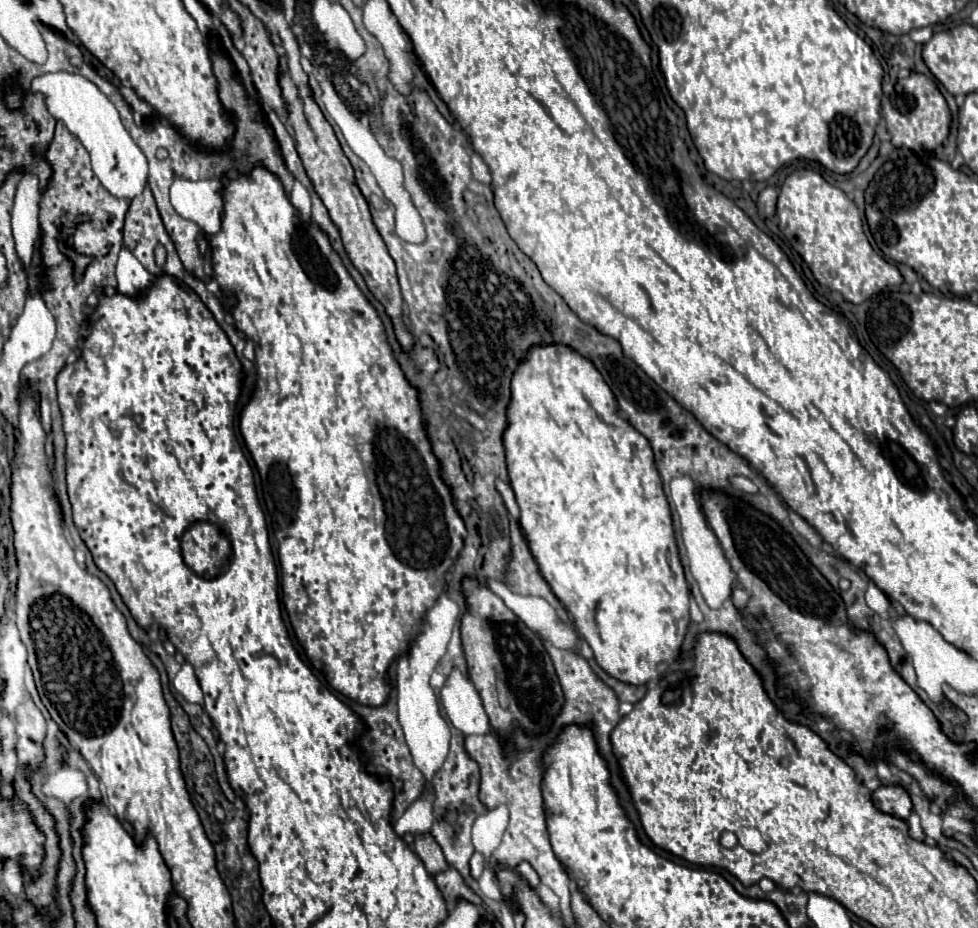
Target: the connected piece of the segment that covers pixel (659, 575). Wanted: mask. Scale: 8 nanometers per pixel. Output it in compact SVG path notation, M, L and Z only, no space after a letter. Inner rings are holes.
M538 342L528 348L528 352L518 360L512 380L510 380L510 404L506 410L508 428L504 430L504 454L510 476L510 486L516 494L516 502L520 506L520 530L528 542L528 548L538 564L540 574L550 584L554 596L566 606L568 614L574 618L578 632L592 646L596 662L614 678L626 680L628 684L646 684L652 678L660 678L666 670L664 666L676 662L680 644L686 634L686 626L690 622L688 612L688 582L684 578L684 568L680 564L678 546L674 538L674 526L670 516L670 506L666 494L662 490L662 478L654 464L654 452L646 436L642 436L628 420L620 418L620 408L614 392L604 382L602 374L594 366L594 362L582 356L578 350L564 344L546 344Z

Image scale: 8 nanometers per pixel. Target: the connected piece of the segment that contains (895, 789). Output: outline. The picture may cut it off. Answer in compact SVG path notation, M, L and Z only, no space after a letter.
M880 786L874 794L872 794L874 804L886 812L886 814L894 814L898 818L908 818L914 810L910 794L906 792L904 786Z

